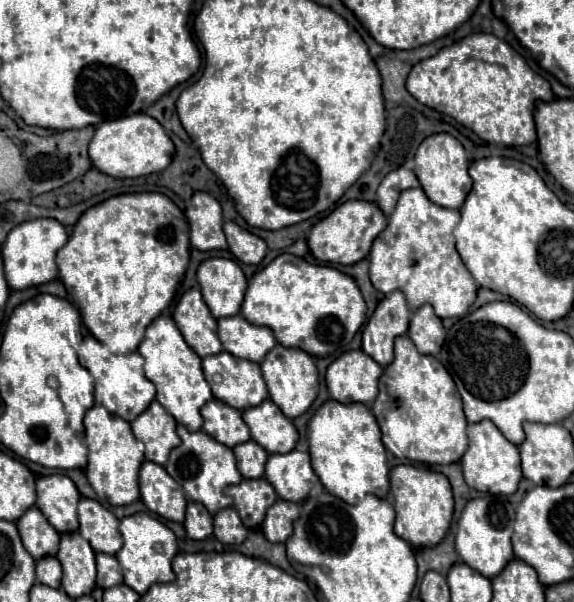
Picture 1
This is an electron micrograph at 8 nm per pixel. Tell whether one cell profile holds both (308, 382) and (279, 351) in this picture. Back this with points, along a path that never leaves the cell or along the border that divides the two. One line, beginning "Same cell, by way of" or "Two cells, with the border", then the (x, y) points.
Same cell, by way of (307, 382)

